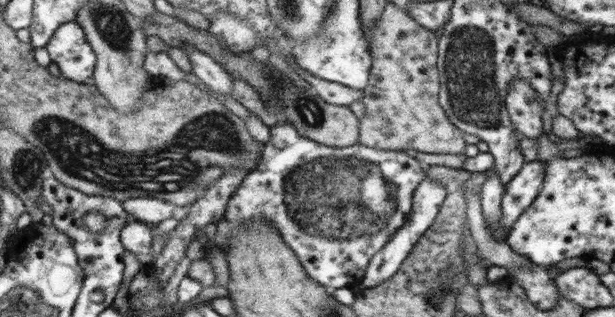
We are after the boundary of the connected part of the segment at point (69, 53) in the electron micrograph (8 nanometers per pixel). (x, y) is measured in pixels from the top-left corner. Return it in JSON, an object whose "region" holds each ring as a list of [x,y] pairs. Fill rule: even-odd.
{"region":[[[68,21],[60,25],[46,48],[64,79],[80,85],[94,85],[97,57],[88,44],[80,23]]]}

